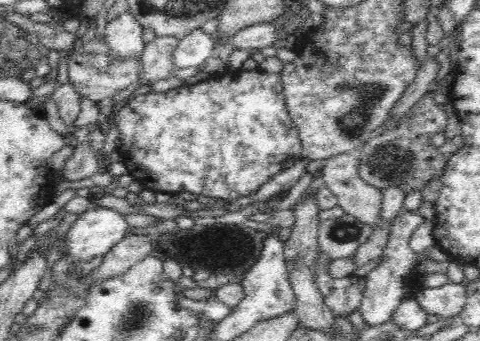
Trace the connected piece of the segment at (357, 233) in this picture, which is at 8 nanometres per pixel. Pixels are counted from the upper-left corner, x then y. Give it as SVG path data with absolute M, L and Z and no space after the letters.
M344 214L319 222L318 244L332 259L352 256L373 233L373 226L360 222L357 218Z

